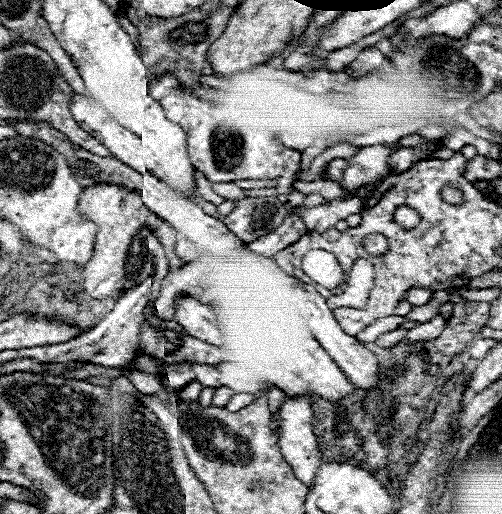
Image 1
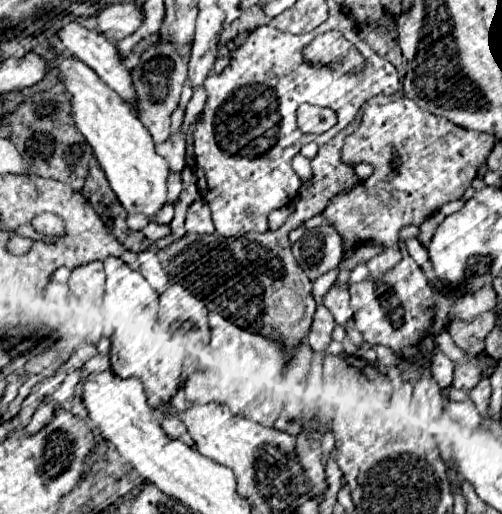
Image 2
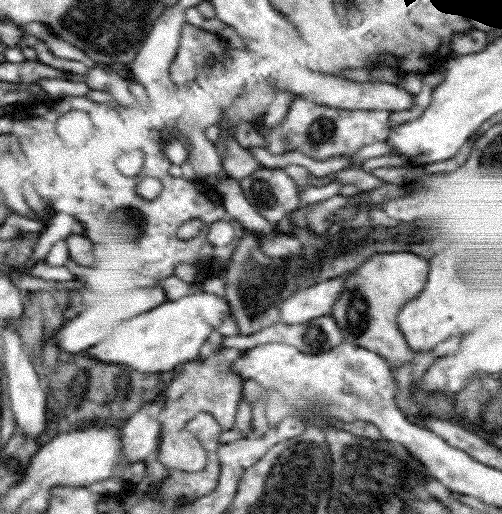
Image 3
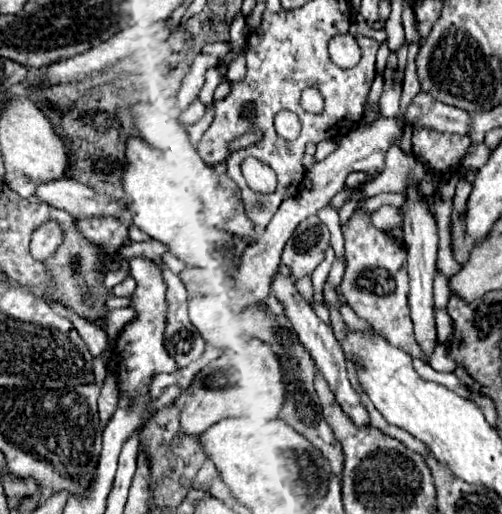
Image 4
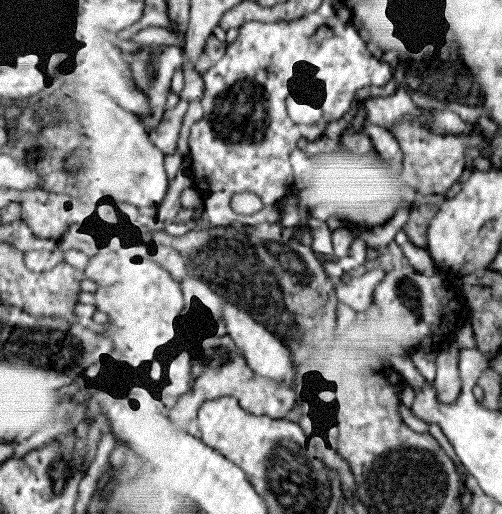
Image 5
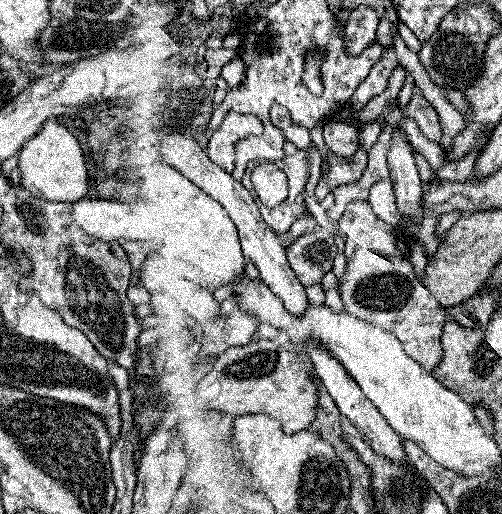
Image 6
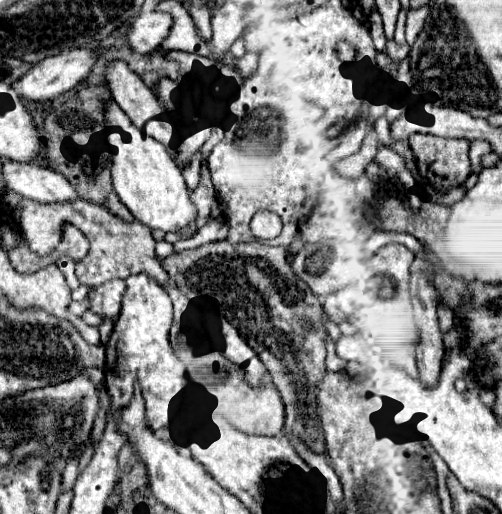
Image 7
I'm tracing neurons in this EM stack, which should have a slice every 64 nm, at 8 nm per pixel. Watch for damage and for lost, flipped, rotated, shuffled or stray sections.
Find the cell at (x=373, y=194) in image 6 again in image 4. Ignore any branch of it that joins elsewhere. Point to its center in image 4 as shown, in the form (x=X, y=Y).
(x=387, y=218)

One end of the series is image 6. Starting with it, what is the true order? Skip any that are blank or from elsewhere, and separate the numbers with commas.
6, 1, 4, 3, 7, 5, 2

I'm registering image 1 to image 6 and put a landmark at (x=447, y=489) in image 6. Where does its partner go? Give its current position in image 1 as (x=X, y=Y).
(x=34, y=36)

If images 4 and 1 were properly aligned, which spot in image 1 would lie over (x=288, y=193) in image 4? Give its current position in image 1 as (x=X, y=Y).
(x=308, y=237)

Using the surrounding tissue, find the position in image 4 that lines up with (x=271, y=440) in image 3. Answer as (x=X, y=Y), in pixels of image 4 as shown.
(x=75, y=319)

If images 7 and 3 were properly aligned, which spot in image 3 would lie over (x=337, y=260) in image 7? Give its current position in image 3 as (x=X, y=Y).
(x=268, y=177)

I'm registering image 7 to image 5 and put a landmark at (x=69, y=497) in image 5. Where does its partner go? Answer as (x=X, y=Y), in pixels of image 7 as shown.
(x=57, y=497)

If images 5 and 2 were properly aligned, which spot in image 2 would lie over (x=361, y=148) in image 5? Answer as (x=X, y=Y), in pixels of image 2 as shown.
(x=368, y=157)

